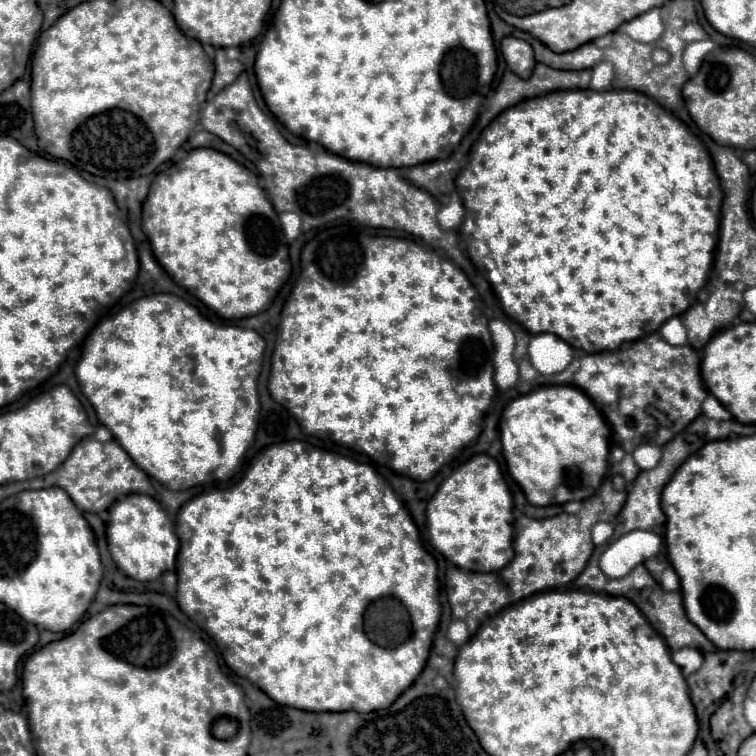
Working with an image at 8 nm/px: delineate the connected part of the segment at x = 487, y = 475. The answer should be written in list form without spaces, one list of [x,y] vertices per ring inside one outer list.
[[[474,455],[436,491],[426,509],[430,545],[466,571],[500,571],[512,561],[512,495],[490,455]]]

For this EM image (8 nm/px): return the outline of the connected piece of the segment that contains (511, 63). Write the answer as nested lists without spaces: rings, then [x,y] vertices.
[[[504,37],[500,43],[500,51],[508,63],[508,67],[522,79],[528,79],[536,61],[532,47],[516,37]]]

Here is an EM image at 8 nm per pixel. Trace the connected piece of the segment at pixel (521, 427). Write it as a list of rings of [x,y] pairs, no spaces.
[[[544,385],[532,393],[520,395],[504,409],[500,419],[500,441],[508,471],[532,505],[564,505],[592,497],[608,471],[610,435],[612,427],[604,421],[592,399],[570,385]]]

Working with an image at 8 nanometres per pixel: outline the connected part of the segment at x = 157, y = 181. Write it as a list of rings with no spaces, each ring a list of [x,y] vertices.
[[[194,149],[186,159],[156,175],[144,201],[142,231],[148,235],[154,257],[164,271],[226,319],[242,319],[264,311],[290,277],[288,247],[278,213],[258,185],[258,177],[232,157],[214,149]]]

